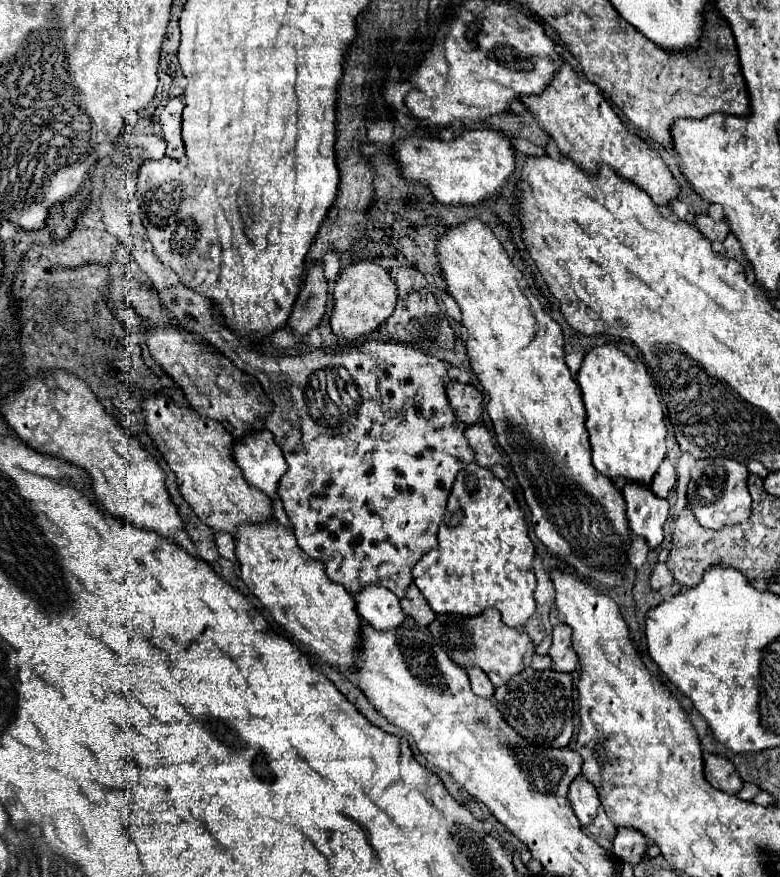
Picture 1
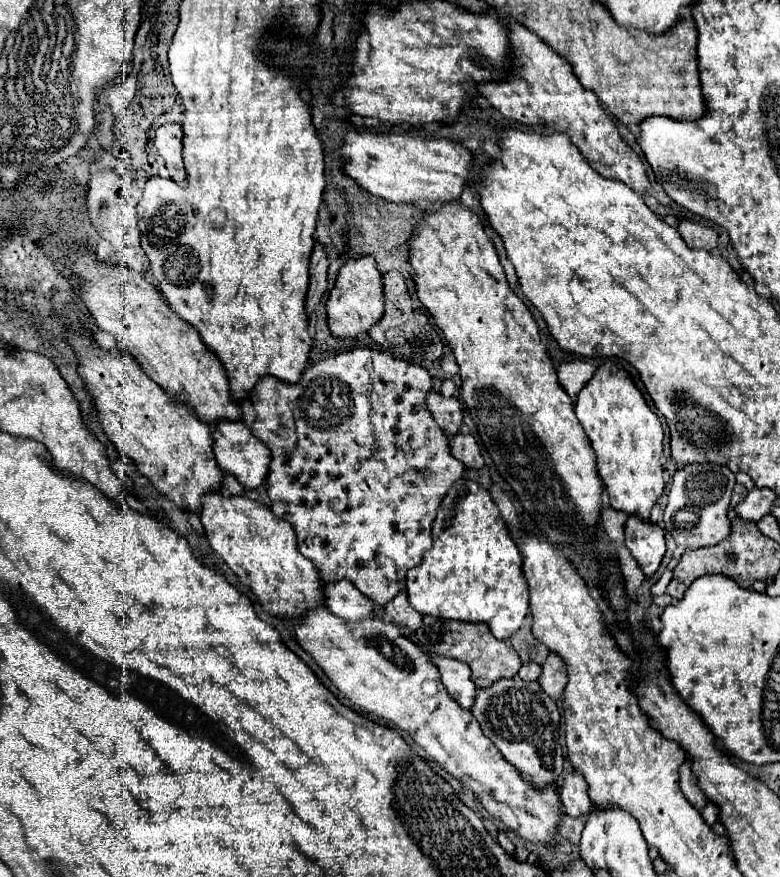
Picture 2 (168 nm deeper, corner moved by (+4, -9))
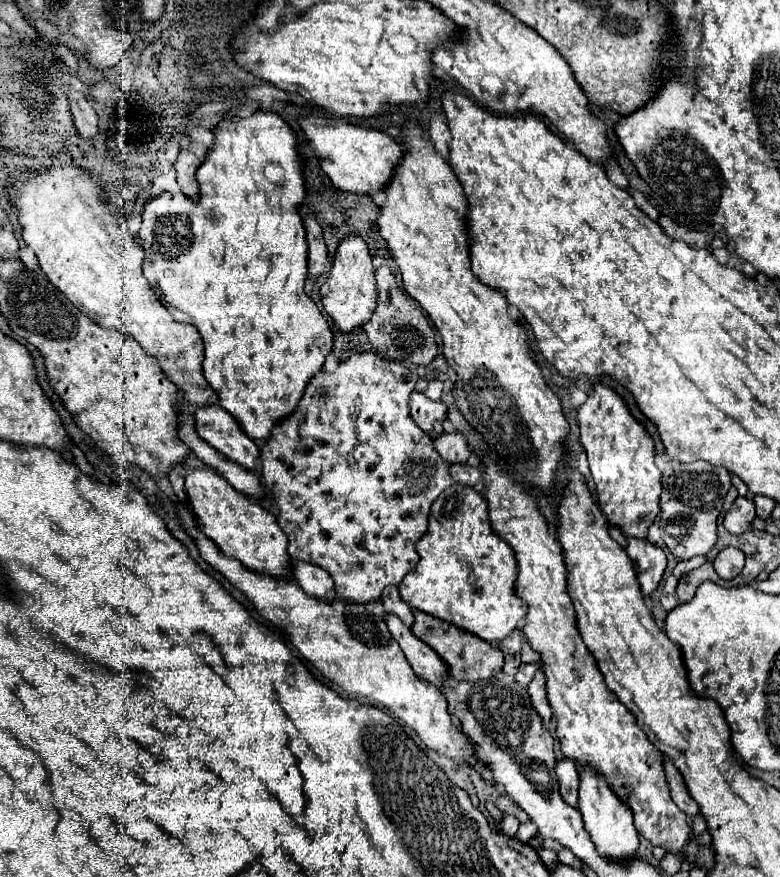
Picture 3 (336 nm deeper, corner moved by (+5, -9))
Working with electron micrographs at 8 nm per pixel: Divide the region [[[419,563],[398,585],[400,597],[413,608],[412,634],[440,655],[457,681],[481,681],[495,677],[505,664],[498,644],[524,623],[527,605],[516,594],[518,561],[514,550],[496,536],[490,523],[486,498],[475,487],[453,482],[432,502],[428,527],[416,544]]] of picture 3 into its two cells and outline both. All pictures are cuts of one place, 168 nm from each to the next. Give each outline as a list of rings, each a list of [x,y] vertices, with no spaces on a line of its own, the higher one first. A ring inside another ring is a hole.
[[[453,482],[440,493],[432,502],[427,531],[416,544],[416,551],[419,555],[416,569],[405,575],[398,585],[400,597],[413,610],[428,613],[497,645],[524,623],[527,605],[516,594],[518,561],[510,545],[492,530],[488,502],[475,487]]]
[[[413,610],[413,615],[414,624],[409,627],[412,634],[440,655],[441,660],[450,666],[450,674],[453,679],[469,682],[481,681],[495,677],[496,673],[504,668],[504,653],[497,644],[488,643],[488,641],[480,639],[477,635],[432,617],[428,613]]]

